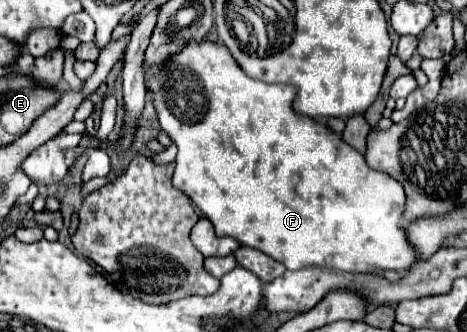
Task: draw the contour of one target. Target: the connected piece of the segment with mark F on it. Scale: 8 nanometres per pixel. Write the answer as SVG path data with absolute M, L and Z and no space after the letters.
M211 41L201 43L187 43L187 49L183 49L179 55L175 55L171 61L167 61L167 67L157 71L151 81L147 83L149 97L155 103L157 117L161 123L161 129L175 141L177 145L177 169L173 175L173 185L189 195L189 199L201 209L201 213L213 223L215 233L221 237L233 237L245 247L259 249L273 257L275 261L283 263L289 271L299 271L307 267L319 267L329 271L351 271L351 273L369 273L377 269L409 269L415 261L415 253L411 251L411 245L407 245L405 229L401 225L401 213L405 207L405 193L399 181L391 179L387 173L371 171L363 159L361 153L357 153L351 145L347 145L341 137L331 133L325 125L315 123L313 119L295 115L291 109L291 103L295 99L295 87L291 85L275 85L275 83L263 83L247 77L241 67L237 67L235 59L227 51L225 45L217 45Z

